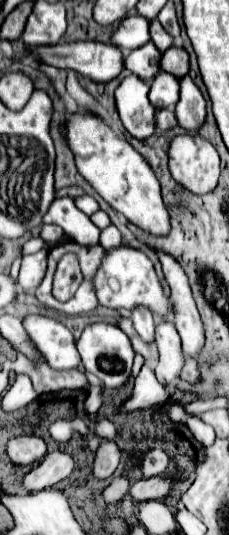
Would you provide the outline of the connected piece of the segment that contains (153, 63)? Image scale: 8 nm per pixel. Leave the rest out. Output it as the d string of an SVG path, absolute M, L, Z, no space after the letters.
M149 42L125 56L125 68L133 70L141 80L151 82L157 72L161 72L161 52L155 48L153 42Z

